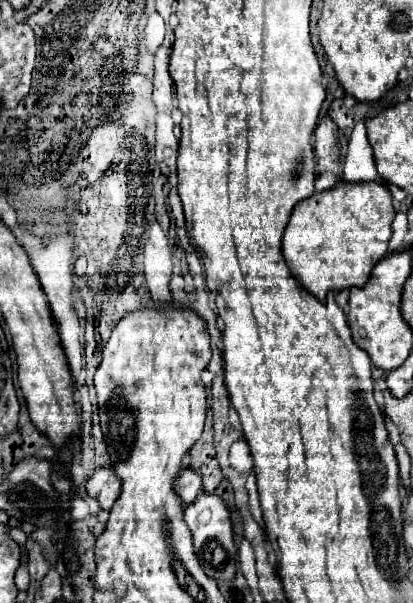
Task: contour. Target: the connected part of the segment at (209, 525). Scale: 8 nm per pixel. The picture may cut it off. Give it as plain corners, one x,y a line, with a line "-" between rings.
200,492
198,500
194,504
184,506
184,522
188,524
192,532
192,542
194,542
194,552
198,556
200,566
204,568
206,576
214,580
232,580
234,578
234,568
236,568
236,548
234,548
234,532
232,532
232,520
228,514
228,508
222,498
216,494
206,494

